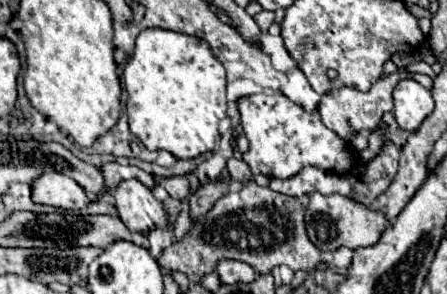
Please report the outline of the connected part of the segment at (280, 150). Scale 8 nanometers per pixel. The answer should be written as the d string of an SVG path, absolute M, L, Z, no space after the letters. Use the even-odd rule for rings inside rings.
M274 91L242 97L238 101L238 111L250 143L248 151L242 153L242 159L248 163L252 175L262 173L270 179L290 179L310 165L334 175L350 175L356 167L358 153L350 145L350 139L336 137L336 133L320 121L318 111L306 111L282 93Z

